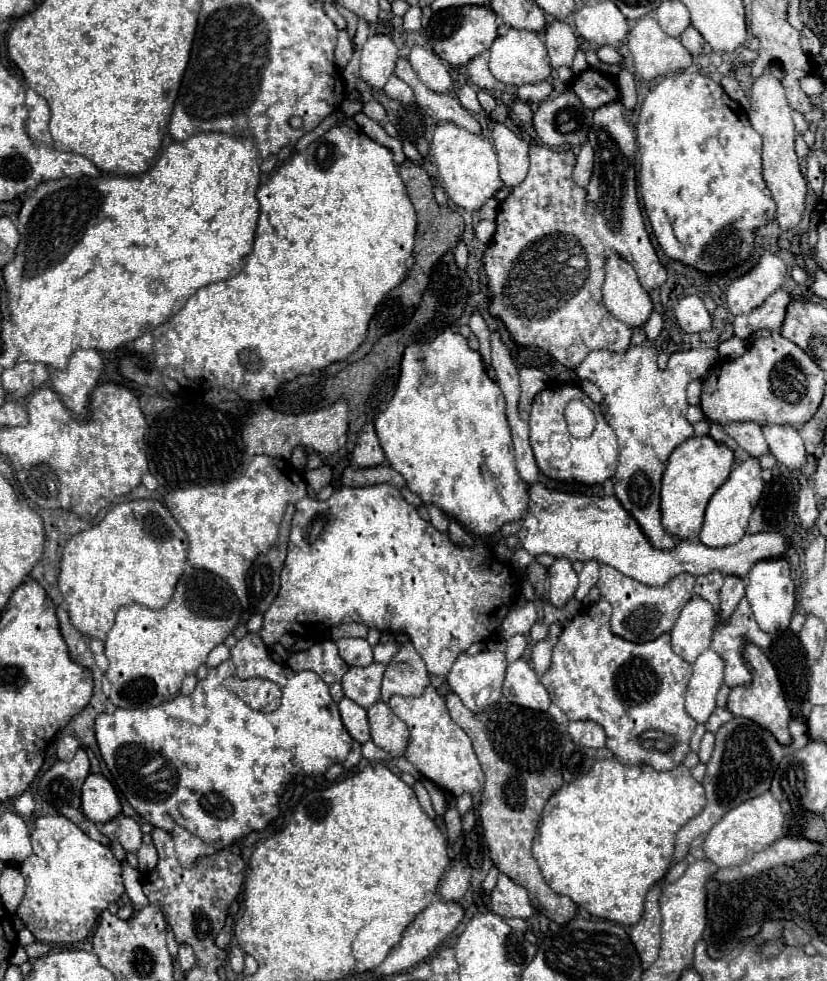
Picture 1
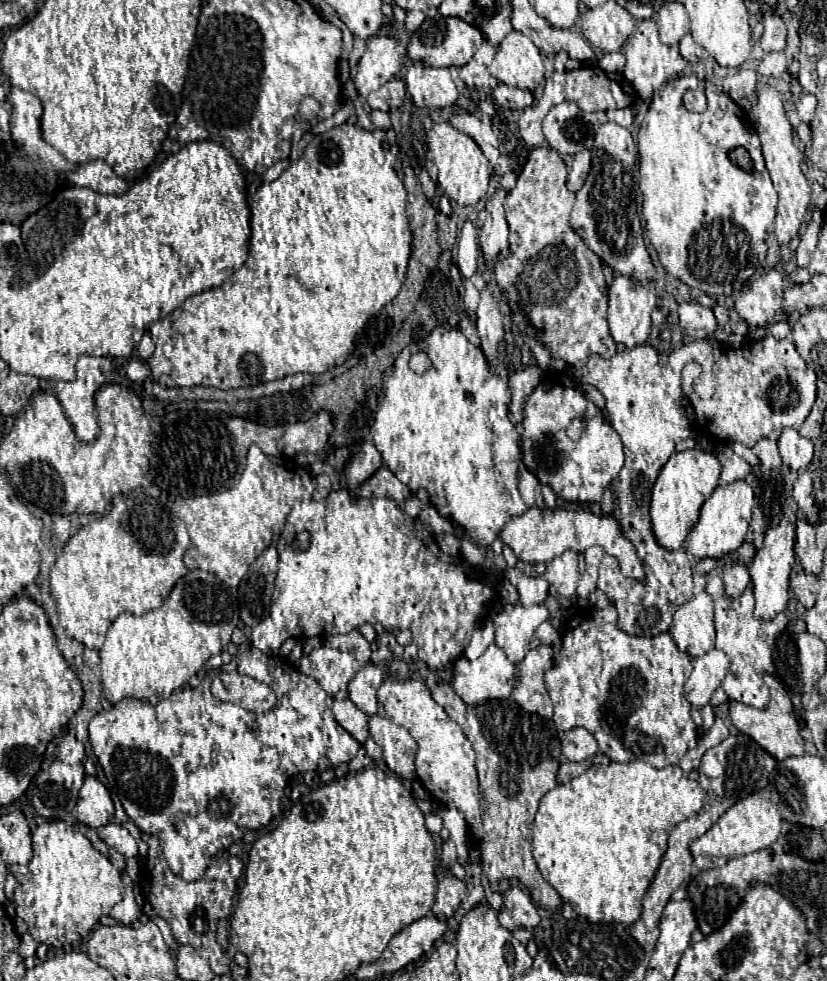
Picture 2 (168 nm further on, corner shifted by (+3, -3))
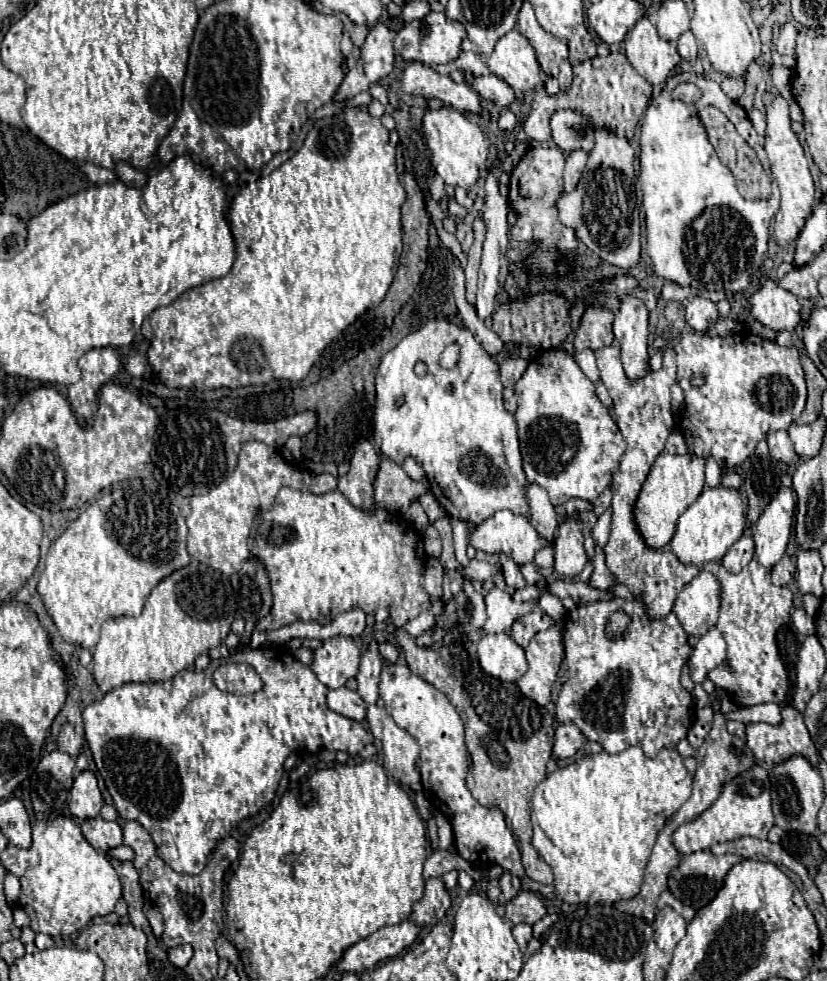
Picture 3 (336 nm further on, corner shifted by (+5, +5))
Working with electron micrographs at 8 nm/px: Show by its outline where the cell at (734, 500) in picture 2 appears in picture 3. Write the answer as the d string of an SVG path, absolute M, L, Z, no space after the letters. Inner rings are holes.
M724 486L706 488L698 500L678 518L676 532L672 536L670 548L682 564L702 566L706 562L722 560L726 550L744 532L744 502L738 490L728 490Z

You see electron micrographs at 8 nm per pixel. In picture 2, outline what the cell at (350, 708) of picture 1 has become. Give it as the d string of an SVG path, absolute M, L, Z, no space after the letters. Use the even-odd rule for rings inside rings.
M348 698L344 700L334 700L332 704L332 714L336 722L356 738L356 742L364 744L368 740L368 716L360 712Z

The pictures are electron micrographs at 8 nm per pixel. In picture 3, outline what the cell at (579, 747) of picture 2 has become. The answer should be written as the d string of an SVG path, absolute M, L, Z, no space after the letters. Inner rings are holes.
M560 724L554 736L552 756L556 758L570 758L578 752L578 748L586 742L586 736L574 724Z

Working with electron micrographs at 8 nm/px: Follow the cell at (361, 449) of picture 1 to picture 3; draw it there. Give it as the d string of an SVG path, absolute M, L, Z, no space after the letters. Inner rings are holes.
M362 440L352 456L352 466L346 476L338 480L338 490L346 496L346 500L360 508L372 512L376 508L374 502L374 478L378 472L378 454L368 440Z

